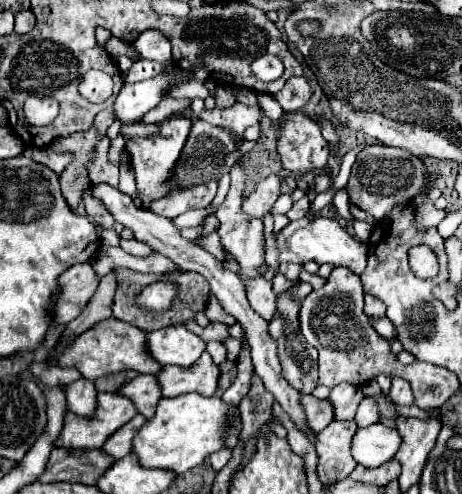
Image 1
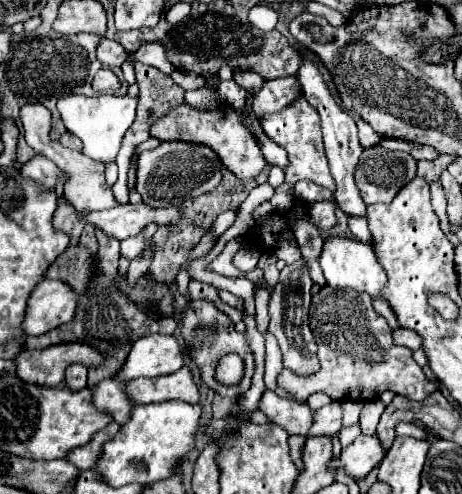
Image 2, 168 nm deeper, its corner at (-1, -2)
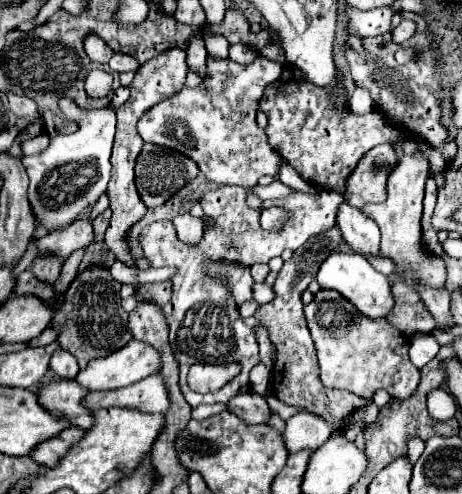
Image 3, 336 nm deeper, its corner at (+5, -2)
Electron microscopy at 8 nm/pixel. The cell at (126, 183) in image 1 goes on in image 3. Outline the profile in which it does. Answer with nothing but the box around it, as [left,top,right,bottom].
[135,144,199,208]

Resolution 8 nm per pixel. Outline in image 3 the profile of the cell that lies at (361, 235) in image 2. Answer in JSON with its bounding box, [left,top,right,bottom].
[365,256,393,276]

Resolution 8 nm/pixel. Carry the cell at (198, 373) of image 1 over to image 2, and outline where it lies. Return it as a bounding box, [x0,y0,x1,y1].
[127,368,199,404]

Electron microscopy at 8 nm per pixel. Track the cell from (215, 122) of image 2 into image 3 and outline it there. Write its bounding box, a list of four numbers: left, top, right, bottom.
[137,56,283,188]

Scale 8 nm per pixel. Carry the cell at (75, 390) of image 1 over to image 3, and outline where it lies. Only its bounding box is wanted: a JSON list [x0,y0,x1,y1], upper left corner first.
[51,350,79,380]

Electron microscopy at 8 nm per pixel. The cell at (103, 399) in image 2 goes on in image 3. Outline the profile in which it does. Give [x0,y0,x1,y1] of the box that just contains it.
[37,380,95,428]

